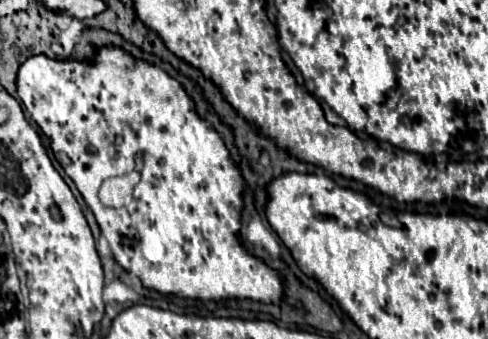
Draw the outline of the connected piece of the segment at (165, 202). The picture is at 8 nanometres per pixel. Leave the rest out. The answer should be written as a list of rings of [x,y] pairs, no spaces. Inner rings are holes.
[[[102,48],[96,54],[96,62],[88,64],[88,62],[76,62],[76,60],[50,60],[48,56],[40,54],[40,56],[32,56],[28,58],[18,72],[18,96],[24,102],[26,110],[30,112],[32,120],[40,126],[40,130],[50,138],[50,148],[54,150],[56,160],[60,162],[60,166],[64,168],[64,172],[76,182],[80,194],[84,196],[86,204],[90,206],[90,210],[94,212],[102,234],[106,236],[106,240],[110,242],[110,248],[114,252],[116,262],[128,270],[132,276],[136,276],[138,280],[142,280],[142,284],[146,288],[164,292],[164,294],[178,294],[184,298],[204,298],[204,300],[220,300],[220,298],[250,298],[250,300],[258,300],[258,302],[280,302],[282,298],[282,280],[278,276],[278,272],[270,270],[260,258],[252,256],[246,252],[246,248],[238,242],[236,234],[240,230],[240,212],[242,212],[242,192],[244,192],[244,184],[242,184],[242,174],[240,170],[234,166],[234,162],[228,156],[228,150],[224,146],[224,140],[220,138],[218,132],[212,130],[212,126],[202,120],[196,112],[194,112],[194,102],[186,96],[186,92],[180,88],[180,84],[170,78],[164,70],[150,66],[144,60],[136,60],[132,58],[128,52],[120,50],[120,48]],[[136,154],[142,154],[142,172],[140,172],[140,182],[134,186],[134,200],[124,206],[122,210],[118,208],[106,208],[100,200],[98,200],[98,188],[106,178],[112,176],[122,176],[134,170],[134,158]]]

